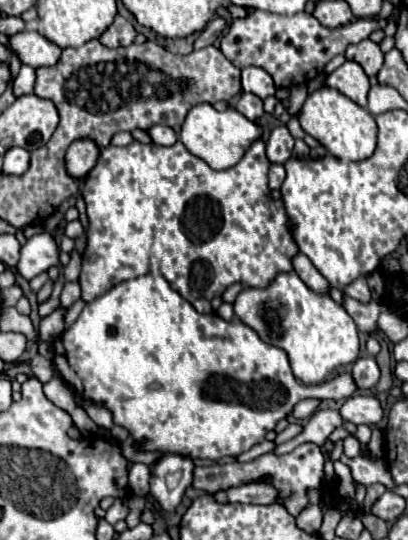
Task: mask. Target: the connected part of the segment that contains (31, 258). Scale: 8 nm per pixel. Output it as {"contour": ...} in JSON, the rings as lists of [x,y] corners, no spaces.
{"contour":[[[49,233],[33,235],[31,239],[27,239],[27,243],[21,247],[21,259],[17,265],[19,275],[31,281],[35,275],[47,271],[51,265],[59,265],[55,239]]]}

